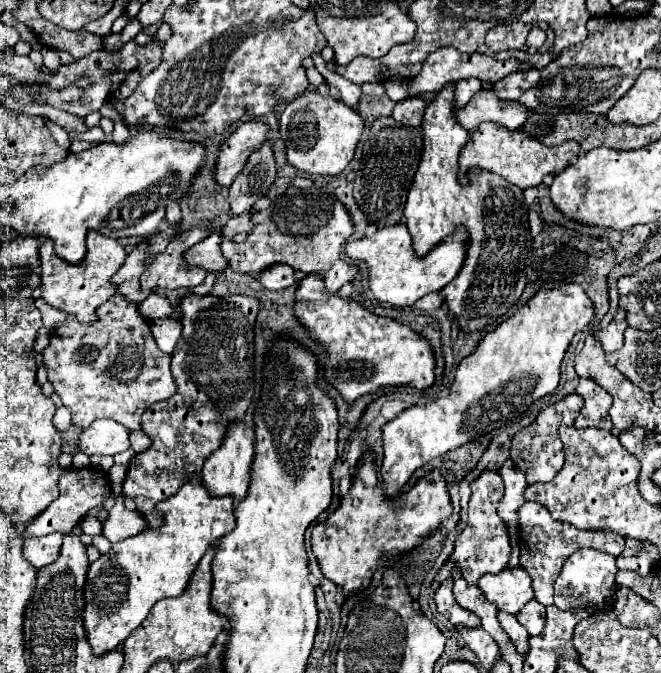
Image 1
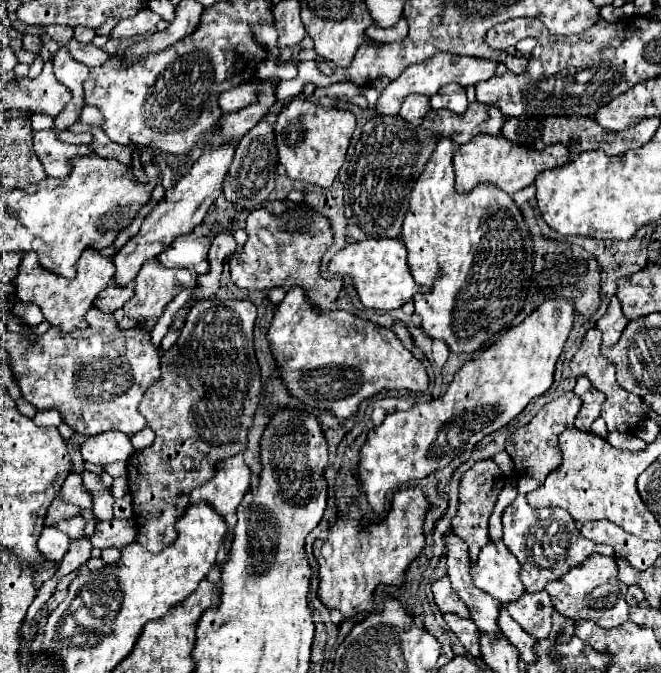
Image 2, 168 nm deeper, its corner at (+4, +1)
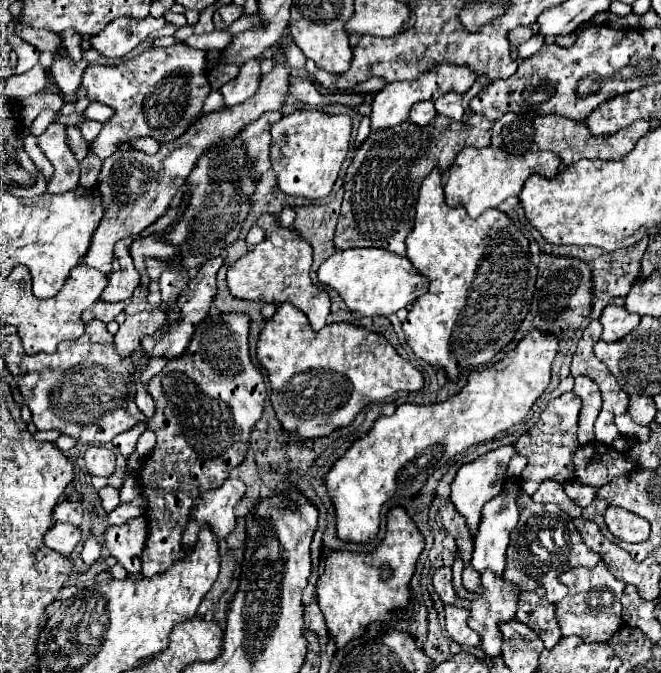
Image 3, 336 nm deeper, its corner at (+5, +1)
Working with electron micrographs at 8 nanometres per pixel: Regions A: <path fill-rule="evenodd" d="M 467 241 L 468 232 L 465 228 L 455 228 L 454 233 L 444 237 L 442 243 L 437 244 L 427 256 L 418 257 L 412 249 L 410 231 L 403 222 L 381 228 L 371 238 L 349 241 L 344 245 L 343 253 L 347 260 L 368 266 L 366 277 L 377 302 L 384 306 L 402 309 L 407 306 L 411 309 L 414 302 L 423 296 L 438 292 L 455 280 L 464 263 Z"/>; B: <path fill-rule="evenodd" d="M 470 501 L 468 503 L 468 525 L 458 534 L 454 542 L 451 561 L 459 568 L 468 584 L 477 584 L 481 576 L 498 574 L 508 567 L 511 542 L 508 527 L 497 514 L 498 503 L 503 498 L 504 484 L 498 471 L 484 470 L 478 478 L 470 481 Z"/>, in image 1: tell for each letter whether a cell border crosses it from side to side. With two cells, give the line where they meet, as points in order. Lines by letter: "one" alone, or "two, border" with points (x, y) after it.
A: one
B: one

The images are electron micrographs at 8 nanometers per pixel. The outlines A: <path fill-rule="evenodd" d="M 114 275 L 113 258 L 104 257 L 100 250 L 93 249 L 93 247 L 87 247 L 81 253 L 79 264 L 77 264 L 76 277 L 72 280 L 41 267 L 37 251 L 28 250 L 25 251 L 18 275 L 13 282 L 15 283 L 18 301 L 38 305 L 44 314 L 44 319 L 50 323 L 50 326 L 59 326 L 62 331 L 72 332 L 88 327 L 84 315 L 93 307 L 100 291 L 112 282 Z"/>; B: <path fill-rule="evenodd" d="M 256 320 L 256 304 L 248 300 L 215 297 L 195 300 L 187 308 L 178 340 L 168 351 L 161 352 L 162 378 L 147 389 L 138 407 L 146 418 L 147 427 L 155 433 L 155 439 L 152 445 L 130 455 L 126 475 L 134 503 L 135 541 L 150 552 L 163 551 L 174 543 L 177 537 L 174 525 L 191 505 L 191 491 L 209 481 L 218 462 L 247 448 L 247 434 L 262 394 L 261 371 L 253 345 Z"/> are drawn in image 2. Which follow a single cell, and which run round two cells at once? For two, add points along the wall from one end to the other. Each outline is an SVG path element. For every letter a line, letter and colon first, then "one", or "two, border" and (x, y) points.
A: one
B: one

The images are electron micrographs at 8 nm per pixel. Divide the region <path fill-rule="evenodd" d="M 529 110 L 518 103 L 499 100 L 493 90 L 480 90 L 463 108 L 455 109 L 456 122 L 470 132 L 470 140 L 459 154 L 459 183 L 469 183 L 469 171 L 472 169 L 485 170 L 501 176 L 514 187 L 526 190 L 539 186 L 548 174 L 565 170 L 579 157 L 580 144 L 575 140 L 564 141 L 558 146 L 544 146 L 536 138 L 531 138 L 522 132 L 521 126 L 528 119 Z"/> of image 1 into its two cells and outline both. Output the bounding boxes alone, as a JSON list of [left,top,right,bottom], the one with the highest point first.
[[455,90,529,133],[459,122,580,190]]

